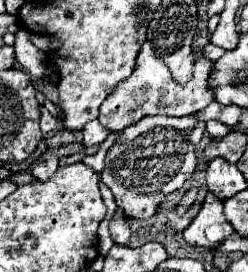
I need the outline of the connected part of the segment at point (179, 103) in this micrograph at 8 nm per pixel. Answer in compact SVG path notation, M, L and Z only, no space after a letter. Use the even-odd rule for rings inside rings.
M148 41L141 46L140 52L136 57L136 68L132 76L126 82L120 82L118 88L102 102L100 106L100 124L106 128L120 132L126 126L138 122L140 118L148 114L164 114L164 116L186 116L186 114L196 114L204 110L210 100L214 100L212 90L208 88L206 80L210 76L212 62L206 58L200 58L195 62L193 76L185 85L178 84L166 64L162 64L156 58L155 50Z

